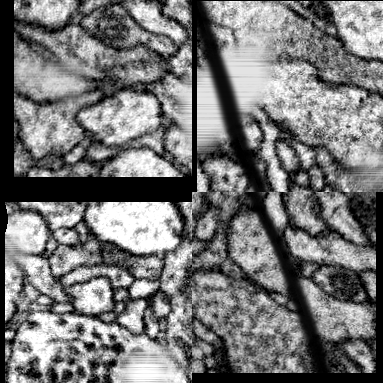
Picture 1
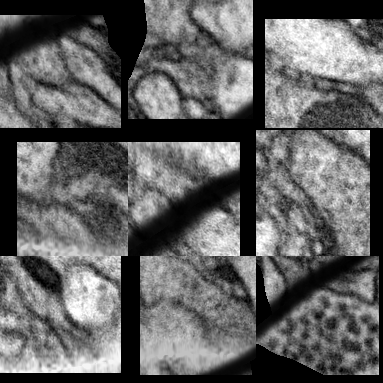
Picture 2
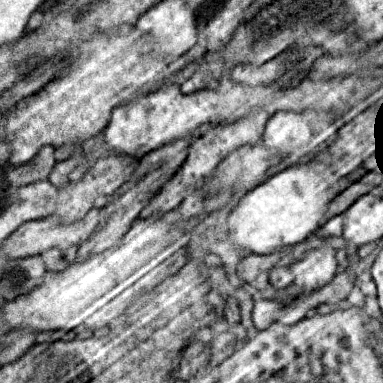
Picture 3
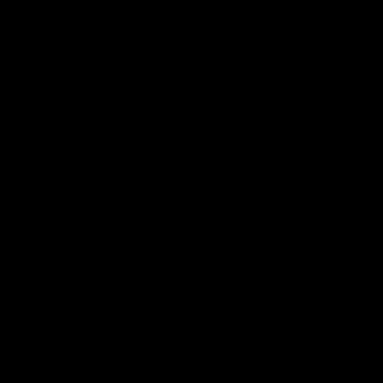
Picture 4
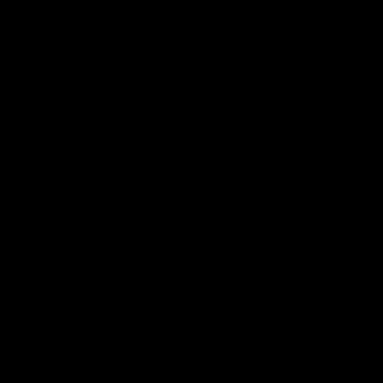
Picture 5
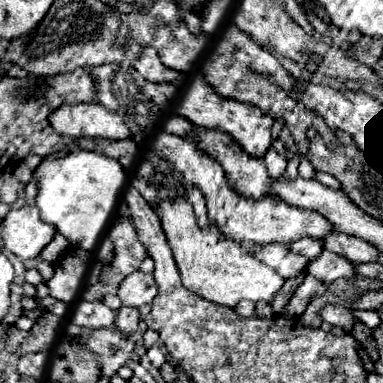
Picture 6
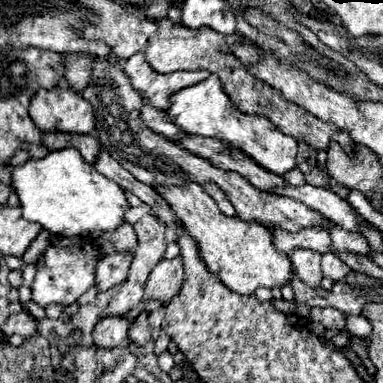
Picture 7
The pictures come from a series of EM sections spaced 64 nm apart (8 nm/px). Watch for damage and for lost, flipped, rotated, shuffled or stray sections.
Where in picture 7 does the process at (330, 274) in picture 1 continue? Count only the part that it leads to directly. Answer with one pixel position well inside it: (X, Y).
(332, 267)

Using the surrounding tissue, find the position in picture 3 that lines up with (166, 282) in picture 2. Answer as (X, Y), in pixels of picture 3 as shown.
(107, 11)

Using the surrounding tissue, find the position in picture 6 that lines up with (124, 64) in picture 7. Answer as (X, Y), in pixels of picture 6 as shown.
(136, 65)

